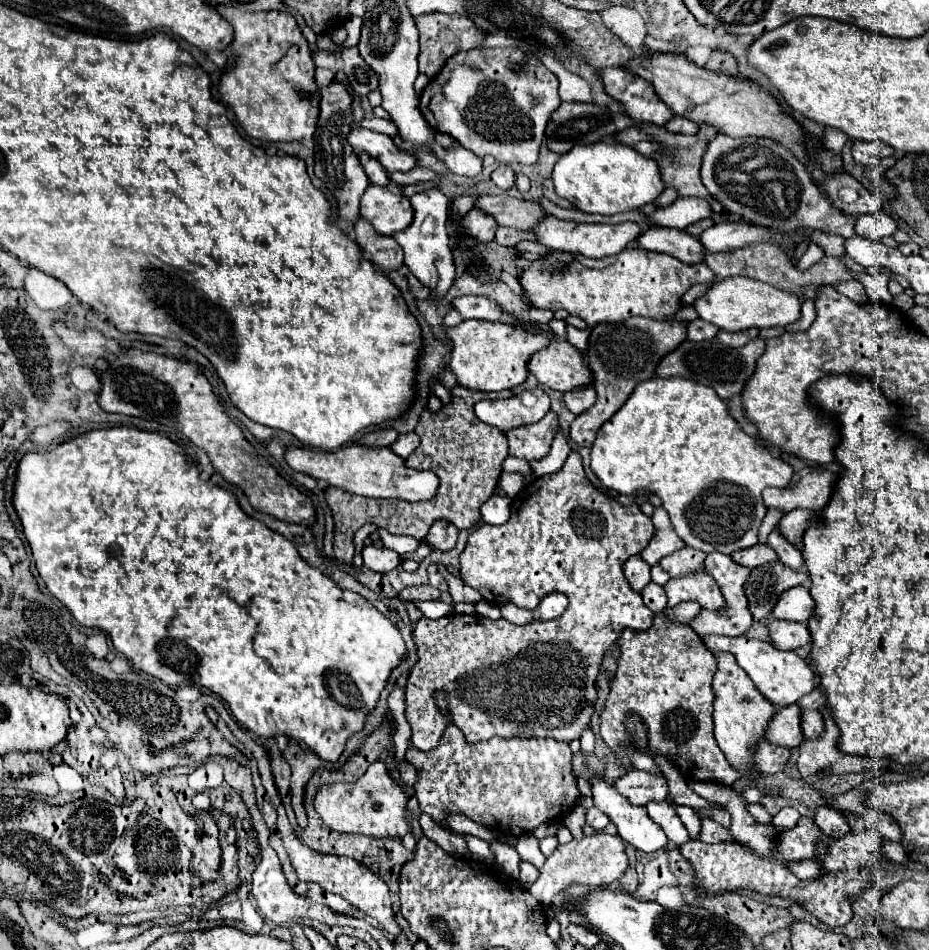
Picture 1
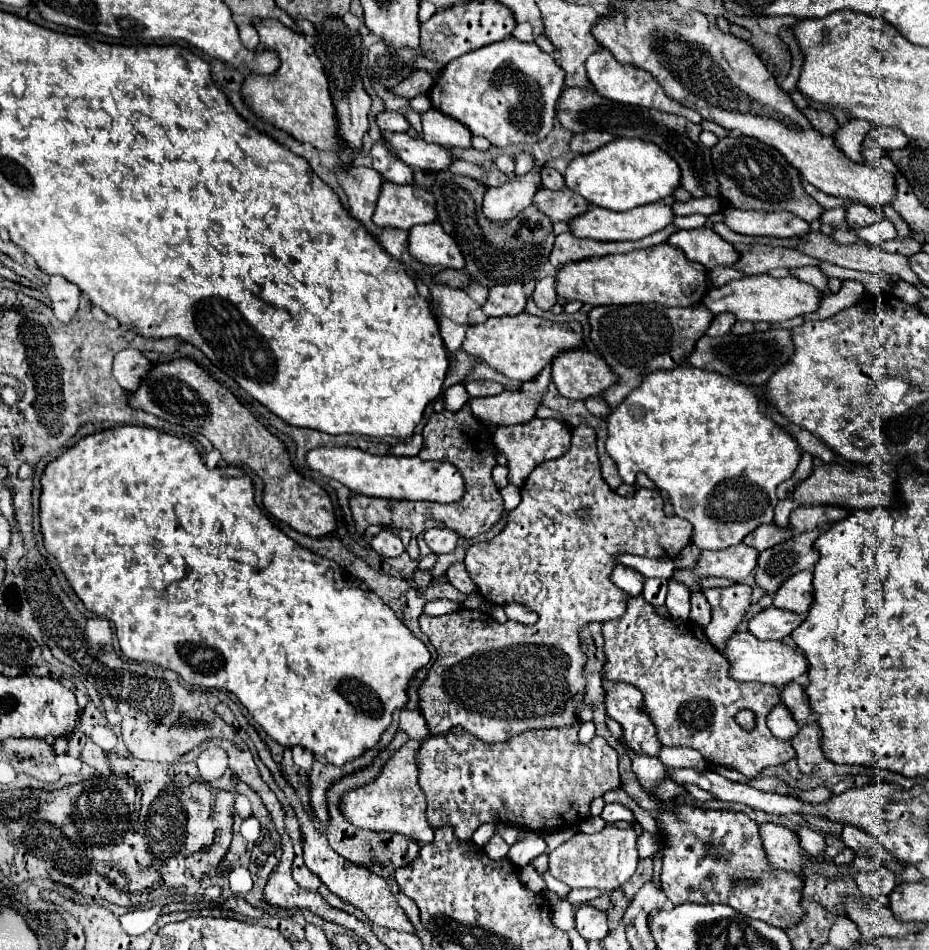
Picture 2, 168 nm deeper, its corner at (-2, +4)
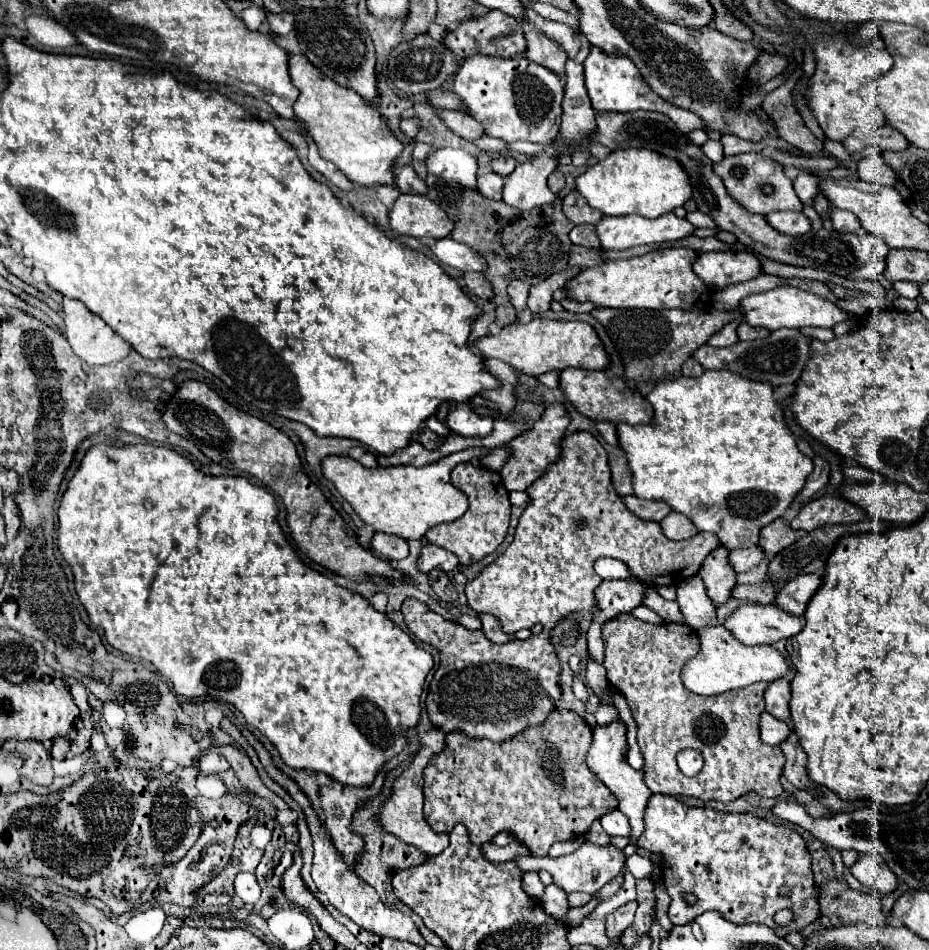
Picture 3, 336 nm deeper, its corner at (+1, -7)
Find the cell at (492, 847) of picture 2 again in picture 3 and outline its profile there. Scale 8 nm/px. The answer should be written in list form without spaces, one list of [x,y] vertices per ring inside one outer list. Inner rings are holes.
[[[584,842],[576,852],[566,854],[566,856],[558,856],[558,858],[535,857],[535,856],[519,856],[514,859],[518,867],[524,871],[540,871],[548,870],[552,874],[552,880],[556,886],[560,886],[566,894],[572,892],[598,892],[604,884],[608,884],[610,880],[614,880],[616,876],[624,874],[624,864],[626,864],[626,854],[616,848],[614,844],[590,844]]]

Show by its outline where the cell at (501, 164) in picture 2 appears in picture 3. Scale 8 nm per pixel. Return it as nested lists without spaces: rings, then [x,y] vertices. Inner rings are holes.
[[[500,154],[498,158],[494,158],[494,160],[490,162],[490,166],[492,166],[492,170],[494,170],[496,174],[508,176],[508,174],[516,168],[516,160],[514,160],[512,154]]]

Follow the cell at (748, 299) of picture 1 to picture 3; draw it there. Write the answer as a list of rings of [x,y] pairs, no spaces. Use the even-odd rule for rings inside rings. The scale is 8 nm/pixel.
[[[782,286],[774,288],[768,292],[760,294],[750,294],[740,302],[742,318],[750,326],[762,326],[768,330],[778,330],[778,328],[802,328],[802,326],[822,326],[822,328],[832,328],[834,324],[846,320],[846,312],[836,308],[830,300],[824,300],[820,296],[814,296],[810,292],[804,292],[794,286]]]

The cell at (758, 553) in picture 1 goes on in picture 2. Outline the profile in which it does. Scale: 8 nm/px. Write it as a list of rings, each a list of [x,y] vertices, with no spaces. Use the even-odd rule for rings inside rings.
[[[767,523],[767,525],[759,525],[759,529],[749,533],[743,539],[743,543],[755,547],[757,551],[765,551],[777,543],[787,541],[791,535],[793,535],[791,529],[779,529],[779,525],[775,525],[775,523]]]

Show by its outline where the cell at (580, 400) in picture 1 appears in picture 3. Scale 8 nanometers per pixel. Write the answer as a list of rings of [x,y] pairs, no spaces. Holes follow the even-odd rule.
[[[598,420],[598,422],[596,422],[596,428],[598,428],[598,432],[602,434],[602,438],[604,438],[608,444],[612,444],[612,446],[618,444],[614,422],[610,422],[610,420]]]

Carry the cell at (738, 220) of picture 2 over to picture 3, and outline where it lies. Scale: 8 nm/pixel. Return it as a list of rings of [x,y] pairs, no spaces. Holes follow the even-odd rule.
[[[772,212],[766,216],[766,220],[784,236],[802,236],[810,230],[810,220],[802,212]]]

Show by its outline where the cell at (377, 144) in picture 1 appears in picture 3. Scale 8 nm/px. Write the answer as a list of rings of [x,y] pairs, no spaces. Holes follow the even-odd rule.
[[[454,148],[436,150],[424,160],[424,164],[428,174],[434,174],[448,182],[454,180],[460,186],[476,188],[478,162],[476,162],[476,156],[466,154],[464,150],[454,150]]]

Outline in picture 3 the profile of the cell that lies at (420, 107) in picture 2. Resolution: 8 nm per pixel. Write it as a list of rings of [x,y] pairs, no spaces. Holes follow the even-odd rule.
[[[436,108],[436,116],[454,134],[458,134],[460,138],[464,138],[468,142],[474,142],[474,140],[478,140],[484,134],[482,126],[476,120],[472,120],[470,116],[466,116],[466,114],[460,114],[460,112],[454,112],[454,110],[440,110],[440,108]]]

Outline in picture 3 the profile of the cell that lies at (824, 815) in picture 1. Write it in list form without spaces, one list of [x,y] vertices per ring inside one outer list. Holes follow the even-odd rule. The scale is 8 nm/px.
[[[860,852],[858,862],[850,868],[850,872],[854,874],[856,880],[860,880],[862,884],[866,884],[878,892],[892,892],[898,886],[896,876],[892,876],[892,872],[888,872],[888,866],[884,864],[882,856],[878,856],[878,854]]]

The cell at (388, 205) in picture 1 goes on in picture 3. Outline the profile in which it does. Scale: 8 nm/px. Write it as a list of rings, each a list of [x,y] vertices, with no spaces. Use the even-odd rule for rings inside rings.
[[[400,194],[388,212],[390,228],[396,234],[414,238],[444,238],[452,230],[452,220],[426,196]]]

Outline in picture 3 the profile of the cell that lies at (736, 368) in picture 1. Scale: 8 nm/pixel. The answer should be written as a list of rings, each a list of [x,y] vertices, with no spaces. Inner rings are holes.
[[[780,328],[764,340],[736,342],[734,346],[728,346],[728,348],[712,348],[704,344],[694,352],[694,358],[704,370],[730,370],[754,382],[766,382],[776,388],[776,386],[794,384],[800,378],[808,362],[808,352],[810,352],[808,338],[804,334],[800,334],[798,330]]]

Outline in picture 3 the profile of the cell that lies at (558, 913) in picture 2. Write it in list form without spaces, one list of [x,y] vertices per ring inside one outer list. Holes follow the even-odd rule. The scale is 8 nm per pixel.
[[[593,897],[585,906],[580,906],[580,908],[570,908],[570,912],[566,914],[564,924],[566,924],[568,928],[576,928],[576,926],[588,916],[588,912],[592,912],[600,902],[600,900]]]

